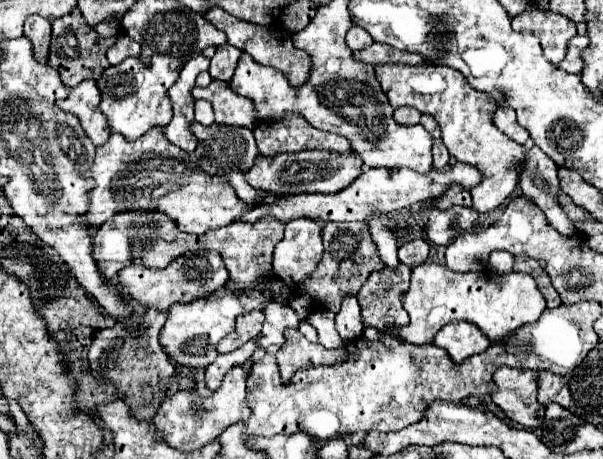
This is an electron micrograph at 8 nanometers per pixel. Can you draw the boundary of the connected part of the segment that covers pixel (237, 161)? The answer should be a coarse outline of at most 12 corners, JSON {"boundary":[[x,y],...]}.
{"boundary":[[193,123],[203,173],[227,177],[243,203],[277,195],[251,187],[259,155],[251,129]]}

